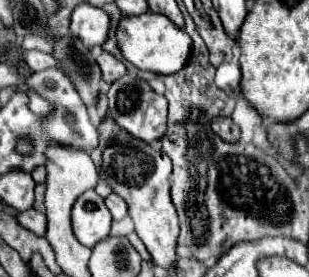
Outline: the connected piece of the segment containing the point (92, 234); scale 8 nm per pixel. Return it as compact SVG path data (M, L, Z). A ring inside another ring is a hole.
M86 190L78 196L72 208L72 228L78 242L94 248L94 244L108 236L110 222L112 216L108 214L104 200L94 190Z

